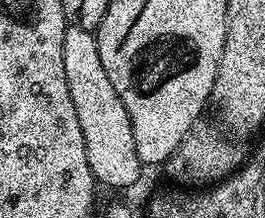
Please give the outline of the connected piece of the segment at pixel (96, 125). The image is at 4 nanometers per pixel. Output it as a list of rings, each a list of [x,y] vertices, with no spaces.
[[[69,25],[63,35],[63,71],[67,71],[67,91],[71,91],[71,103],[75,103],[75,115],[79,115],[79,127],[83,127],[83,147],[87,147],[87,163],[91,163],[94,182],[110,185],[113,189],[129,189],[141,177],[143,166],[139,151],[135,151],[135,135],[131,131],[131,119],[119,91],[107,79],[103,71],[103,59],[99,59],[99,47],[94,30]]]

